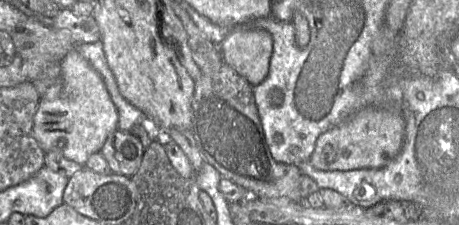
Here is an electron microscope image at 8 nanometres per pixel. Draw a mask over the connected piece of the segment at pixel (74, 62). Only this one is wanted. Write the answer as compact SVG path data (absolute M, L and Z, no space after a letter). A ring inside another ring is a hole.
M77 47L71 49L61 62L62 92L54 99L42 99L34 116L33 134L42 150L60 152L63 157L84 166L88 158L100 152L109 135L118 125L118 111L105 86L101 75L79 53Z

